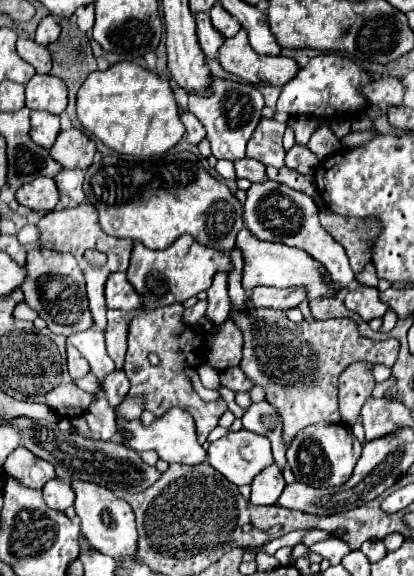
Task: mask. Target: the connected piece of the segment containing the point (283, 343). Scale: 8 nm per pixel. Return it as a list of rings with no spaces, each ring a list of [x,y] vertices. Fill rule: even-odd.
[[[246,304],[244,310],[232,306],[230,312],[234,324],[244,336],[242,344],[242,372],[258,386],[264,386],[266,400],[278,408],[284,420],[286,444],[292,436],[314,422],[340,422],[338,412],[338,376],[348,364],[366,360],[370,364],[394,366],[398,356],[398,342],[374,342],[358,336],[358,328],[352,320],[332,318],[324,322],[294,324],[282,310],[258,308]]]

